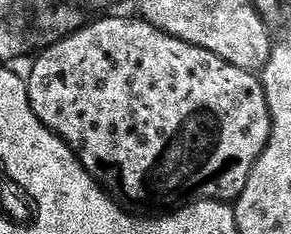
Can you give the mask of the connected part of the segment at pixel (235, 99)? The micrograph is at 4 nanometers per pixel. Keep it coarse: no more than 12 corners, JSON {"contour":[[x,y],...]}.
{"contour":[[138,17],[25,78],[100,186],[162,216],[234,203],[262,81]]}

